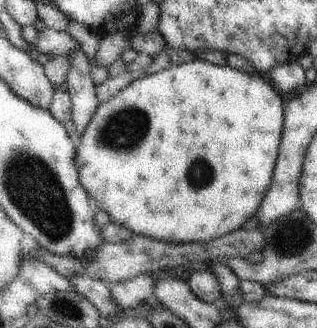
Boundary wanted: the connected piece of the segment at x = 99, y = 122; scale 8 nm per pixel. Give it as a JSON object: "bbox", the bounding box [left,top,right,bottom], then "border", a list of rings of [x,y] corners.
{"bbox":[74,58,285,245],"border":[[[200,58],[180,66],[169,66],[169,68],[152,75],[146,75],[129,84],[109,102],[99,104],[96,108],[95,114],[80,136],[79,146],[76,148],[74,163],[79,172],[79,184],[87,191],[93,207],[96,210],[105,210],[111,223],[124,226],[135,235],[149,237],[156,241],[176,245],[194,242],[208,243],[233,231],[247,228],[250,218],[257,214],[272,181],[284,125],[285,104],[283,101],[267,77],[249,76],[245,72],[231,70],[225,66],[213,66],[213,64],[209,64],[209,61]]]}

